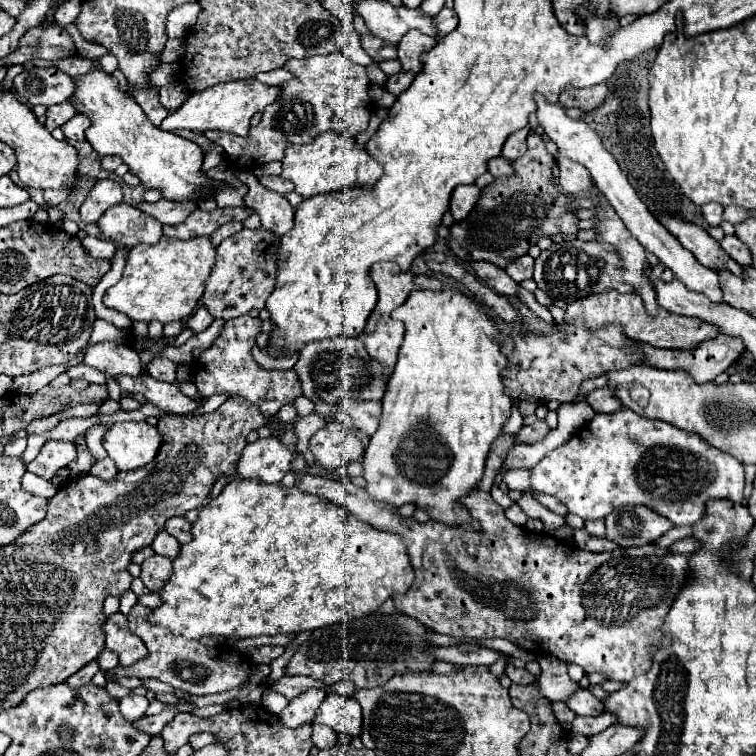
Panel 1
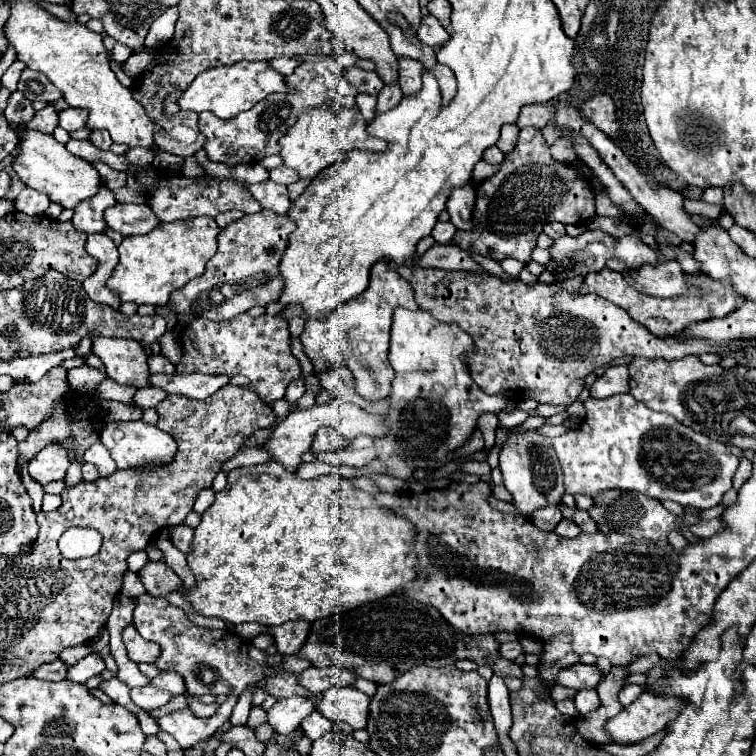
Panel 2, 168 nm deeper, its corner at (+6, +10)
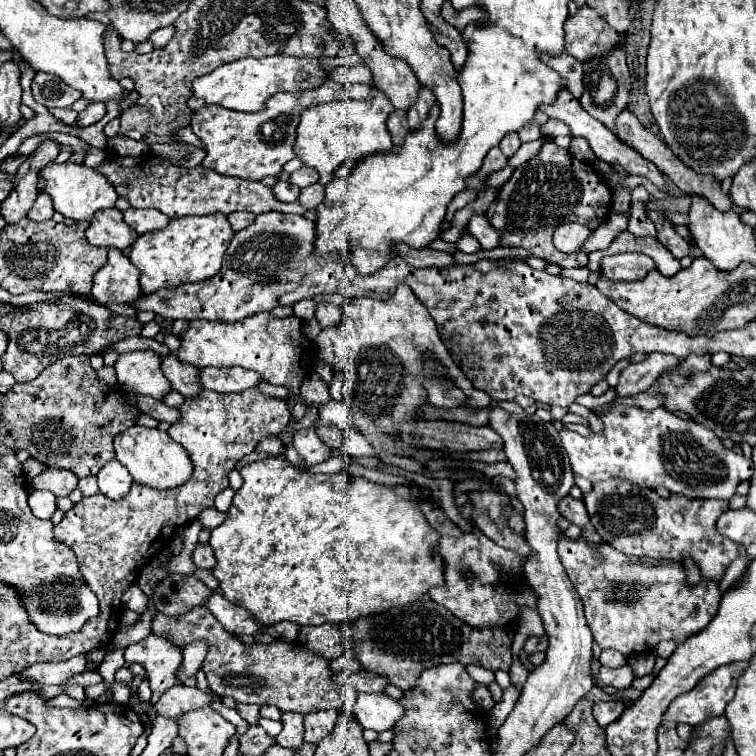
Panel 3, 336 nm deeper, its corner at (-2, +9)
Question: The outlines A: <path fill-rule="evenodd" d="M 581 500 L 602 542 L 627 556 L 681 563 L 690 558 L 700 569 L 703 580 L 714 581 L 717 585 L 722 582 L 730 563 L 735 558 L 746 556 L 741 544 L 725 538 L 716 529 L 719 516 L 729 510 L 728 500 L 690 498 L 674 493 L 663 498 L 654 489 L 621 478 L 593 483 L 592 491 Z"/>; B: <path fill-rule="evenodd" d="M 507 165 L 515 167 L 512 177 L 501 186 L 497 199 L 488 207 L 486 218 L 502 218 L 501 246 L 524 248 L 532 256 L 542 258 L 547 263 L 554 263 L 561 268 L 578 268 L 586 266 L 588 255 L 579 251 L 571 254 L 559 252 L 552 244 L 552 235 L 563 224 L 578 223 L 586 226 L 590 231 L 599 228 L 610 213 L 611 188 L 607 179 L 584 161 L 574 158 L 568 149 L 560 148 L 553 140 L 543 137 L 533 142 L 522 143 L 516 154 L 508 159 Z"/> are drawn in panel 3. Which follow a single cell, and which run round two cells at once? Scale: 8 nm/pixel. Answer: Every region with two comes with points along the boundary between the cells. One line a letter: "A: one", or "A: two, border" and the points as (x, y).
A: one
B: two, border (545, 139), (535, 155), (515, 167)

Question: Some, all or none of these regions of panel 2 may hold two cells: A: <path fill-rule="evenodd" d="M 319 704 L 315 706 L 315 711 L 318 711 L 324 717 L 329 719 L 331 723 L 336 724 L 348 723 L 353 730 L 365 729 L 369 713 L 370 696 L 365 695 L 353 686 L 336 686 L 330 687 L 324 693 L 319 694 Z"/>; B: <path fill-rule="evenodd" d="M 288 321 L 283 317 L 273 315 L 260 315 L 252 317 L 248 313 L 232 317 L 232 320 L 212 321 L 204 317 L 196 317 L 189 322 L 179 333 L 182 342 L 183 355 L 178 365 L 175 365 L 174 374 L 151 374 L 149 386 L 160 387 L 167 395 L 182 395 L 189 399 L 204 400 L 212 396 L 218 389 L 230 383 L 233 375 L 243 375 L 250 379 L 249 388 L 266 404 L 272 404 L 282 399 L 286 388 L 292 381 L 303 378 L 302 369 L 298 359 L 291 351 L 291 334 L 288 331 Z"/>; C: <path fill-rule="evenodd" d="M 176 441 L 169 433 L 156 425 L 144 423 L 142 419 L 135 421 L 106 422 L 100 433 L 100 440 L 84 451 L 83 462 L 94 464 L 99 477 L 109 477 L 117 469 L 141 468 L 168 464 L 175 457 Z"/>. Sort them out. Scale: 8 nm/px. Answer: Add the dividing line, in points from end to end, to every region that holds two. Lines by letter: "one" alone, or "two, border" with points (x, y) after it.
A: one
B: two, border (175, 373), (201, 372), (203, 374), (224, 374), (229, 379)
C: two, border (99, 440), (108, 451), (117, 468)

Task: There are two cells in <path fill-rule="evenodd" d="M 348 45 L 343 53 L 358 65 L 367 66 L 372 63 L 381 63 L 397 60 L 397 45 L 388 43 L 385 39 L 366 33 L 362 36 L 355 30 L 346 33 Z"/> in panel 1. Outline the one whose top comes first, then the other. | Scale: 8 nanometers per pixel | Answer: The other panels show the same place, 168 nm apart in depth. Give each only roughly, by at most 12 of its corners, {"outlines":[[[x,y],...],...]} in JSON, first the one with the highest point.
{"outlines":[[[355,30],[346,33],[348,45],[343,53],[358,65],[375,63],[361,46]],[[370,33],[361,46],[375,63],[397,60],[397,45]]]}

